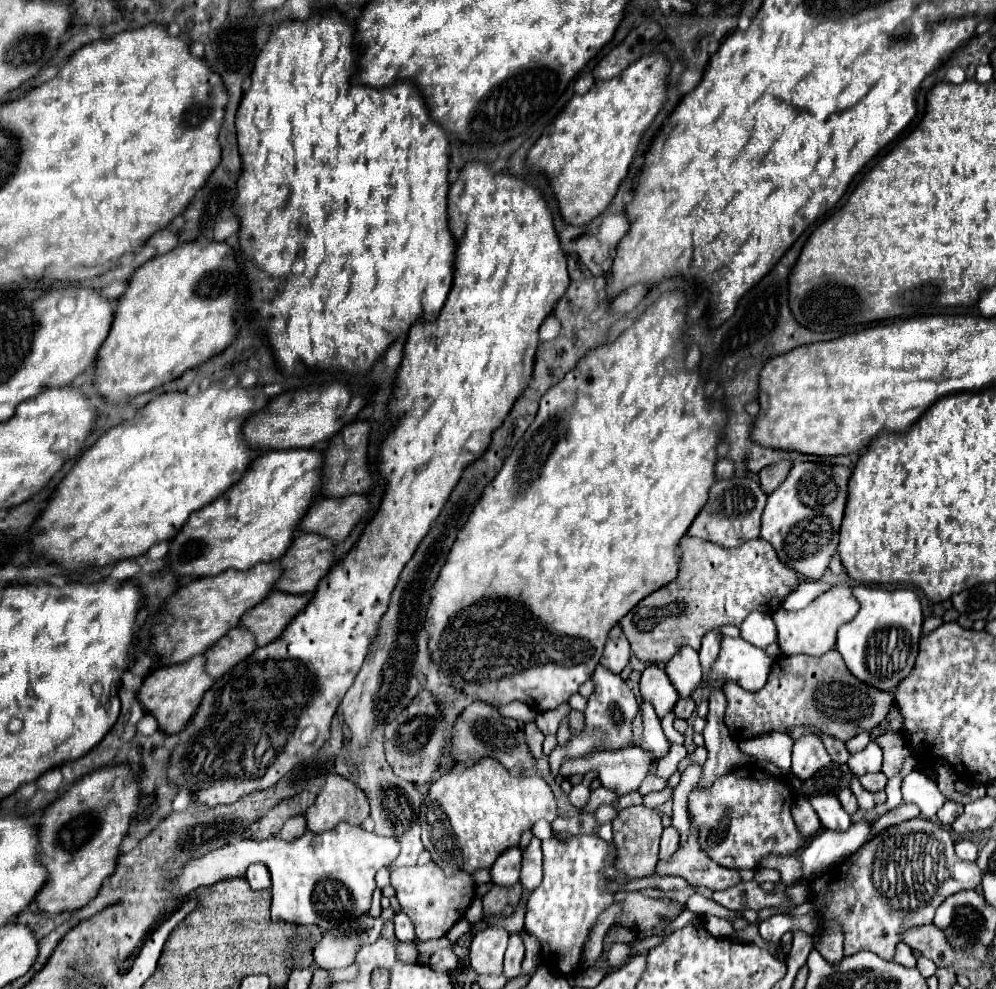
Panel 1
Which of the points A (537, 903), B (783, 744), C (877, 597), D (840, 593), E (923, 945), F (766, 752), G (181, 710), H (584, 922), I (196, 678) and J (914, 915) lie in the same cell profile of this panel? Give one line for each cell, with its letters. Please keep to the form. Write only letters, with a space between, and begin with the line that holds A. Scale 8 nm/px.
A H
B F
C
D
E
G I
J

